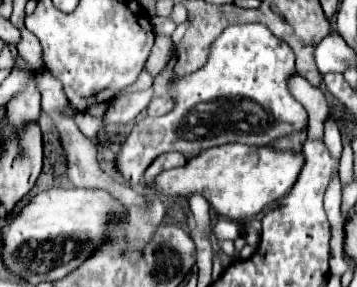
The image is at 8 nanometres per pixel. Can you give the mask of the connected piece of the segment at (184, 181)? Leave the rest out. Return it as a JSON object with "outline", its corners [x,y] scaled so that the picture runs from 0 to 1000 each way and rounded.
{"outline":[[[630,502],[563,530],[507,585],[451,599],[434,627],[434,655],[473,690],[524,690],[541,669],[563,669],[608,746],[647,767],[703,767],[748,711],[793,690],[821,655],[849,571],[849,530],[776,523],[765,509],[720,516],[692,502]]]}

